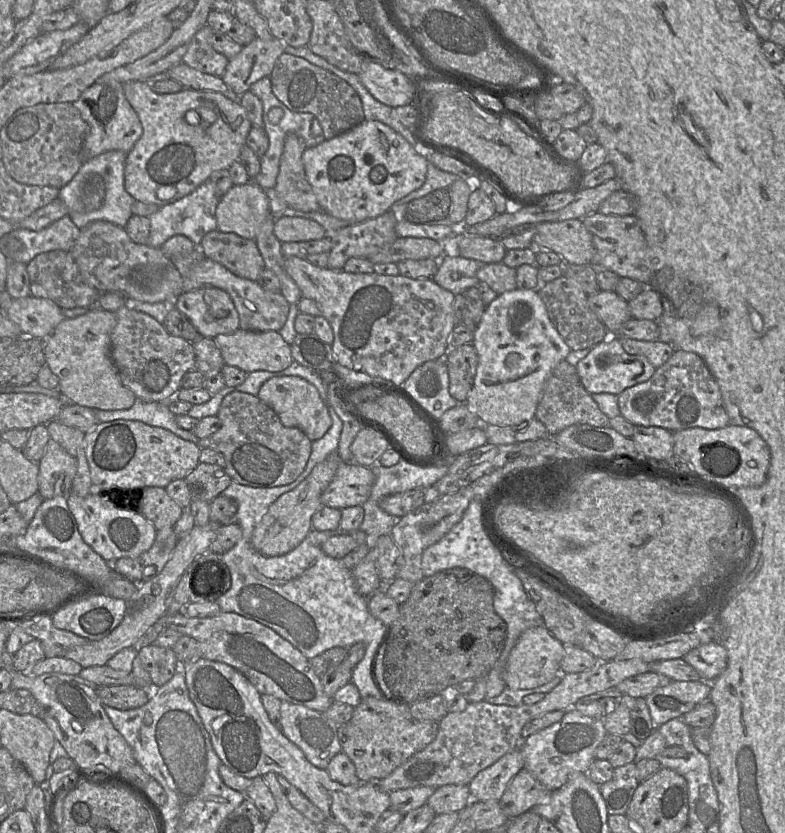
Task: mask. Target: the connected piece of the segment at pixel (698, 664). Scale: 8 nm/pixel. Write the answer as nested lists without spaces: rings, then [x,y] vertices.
[[[712,641],[688,652],[683,659],[701,676],[701,681],[714,681],[727,668],[728,652]]]

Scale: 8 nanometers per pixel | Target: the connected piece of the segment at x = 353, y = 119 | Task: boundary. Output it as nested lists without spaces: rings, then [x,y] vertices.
[[[286,52],[277,59],[270,75],[272,92],[288,109],[311,113],[320,122],[323,136],[330,140],[362,123],[365,114],[354,88],[335,74]]]

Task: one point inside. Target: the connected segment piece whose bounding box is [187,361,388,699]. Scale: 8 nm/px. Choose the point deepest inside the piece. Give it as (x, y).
(310, 599)

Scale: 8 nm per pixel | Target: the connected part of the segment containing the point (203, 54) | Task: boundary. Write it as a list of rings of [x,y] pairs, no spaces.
[[[205,25],[193,37],[182,62],[198,71],[221,77],[229,59],[218,53],[211,45],[213,30]]]

